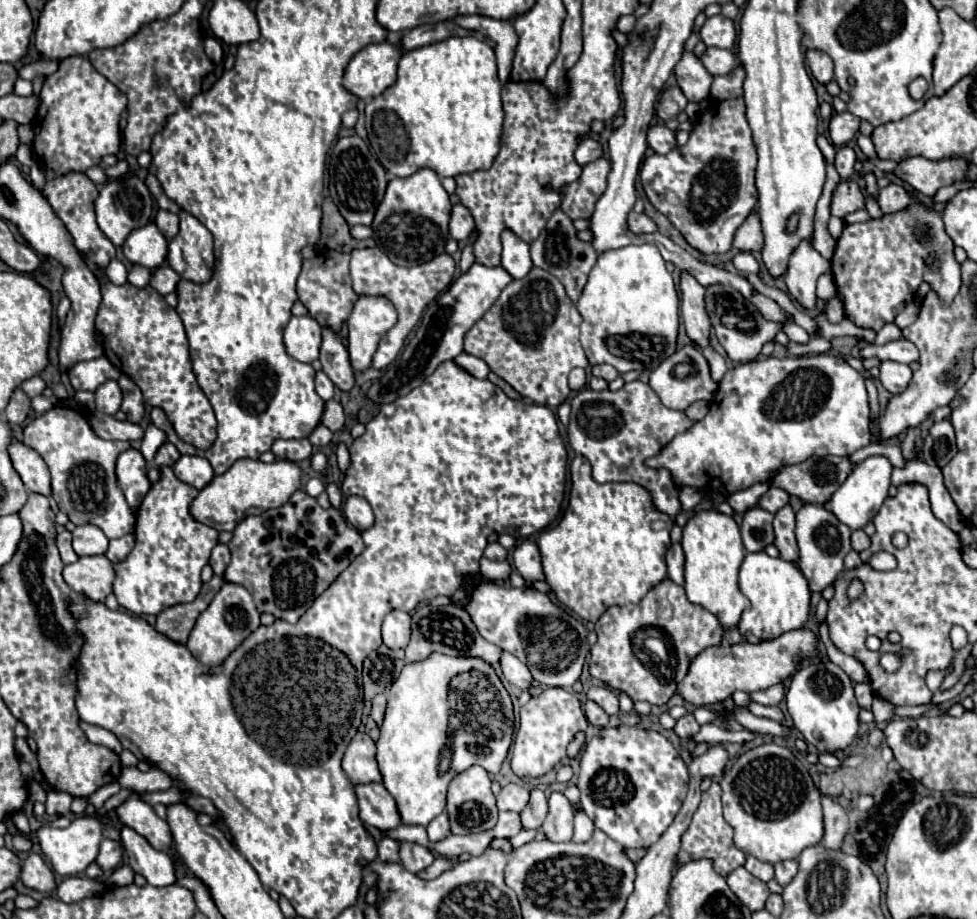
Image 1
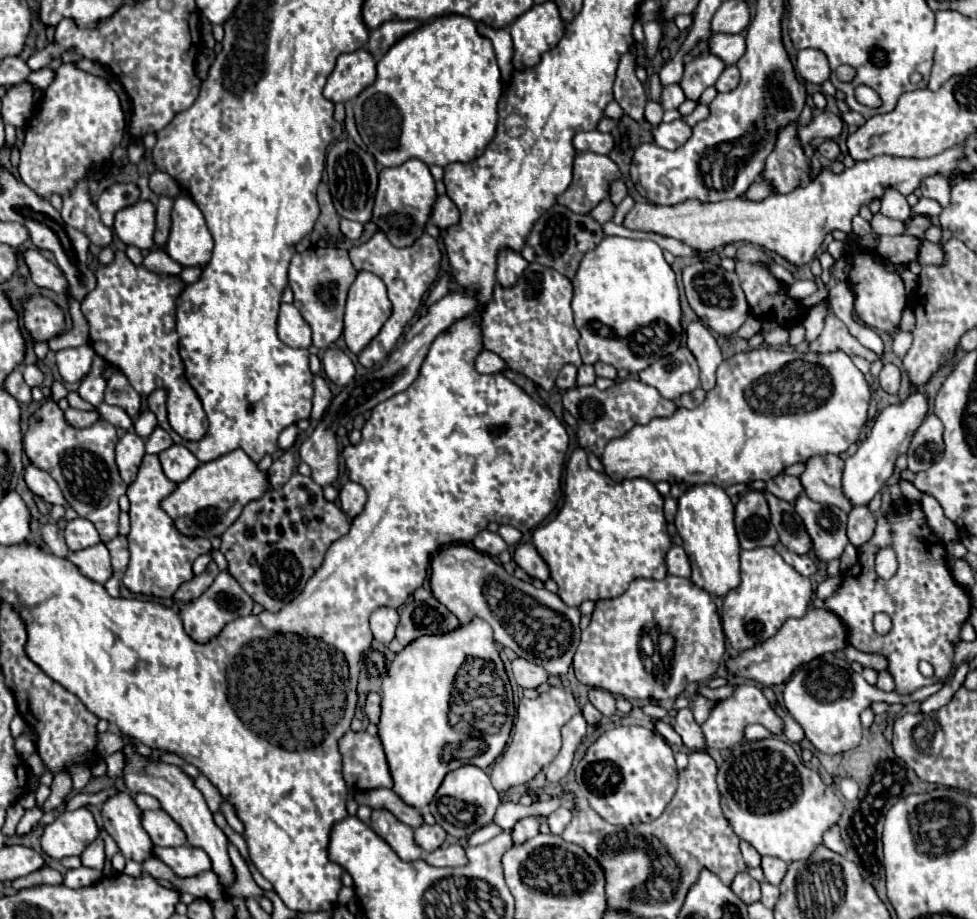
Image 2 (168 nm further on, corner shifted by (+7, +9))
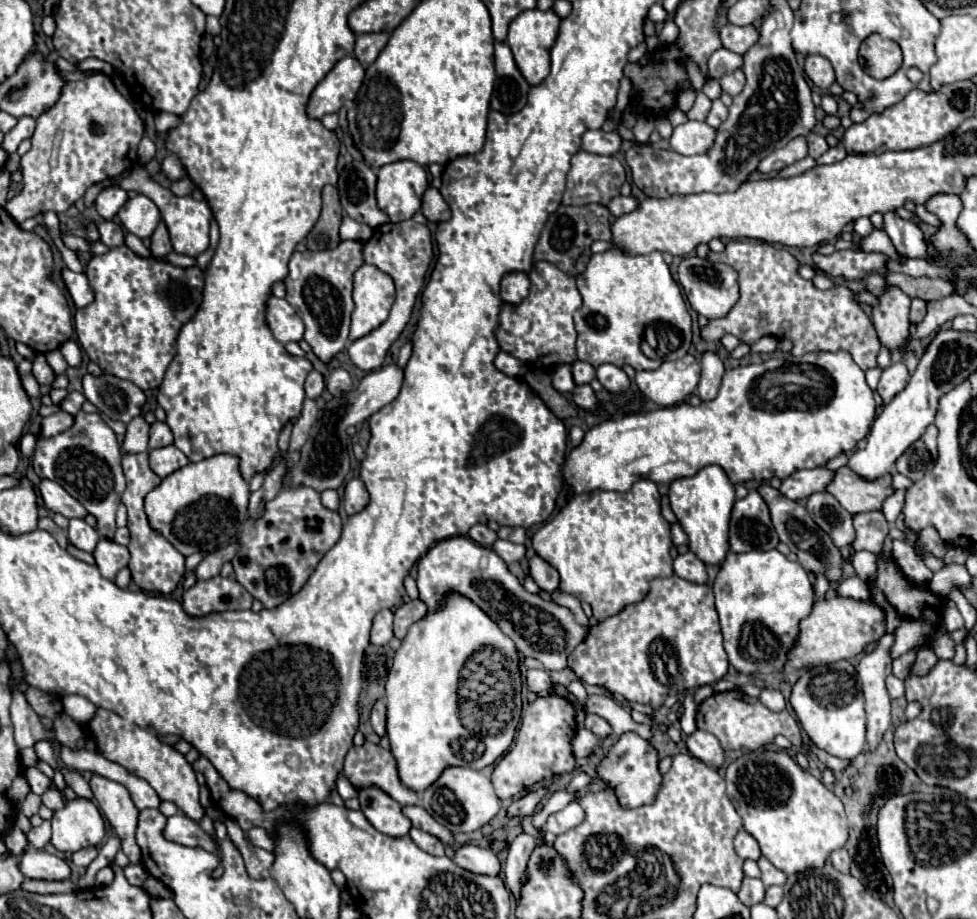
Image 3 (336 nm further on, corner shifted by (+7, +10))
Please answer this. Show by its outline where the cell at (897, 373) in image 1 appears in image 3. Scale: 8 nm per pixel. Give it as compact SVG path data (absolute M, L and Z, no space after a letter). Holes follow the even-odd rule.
M892 363L882 371L880 383L878 383L878 393L884 399L884 403L892 401L896 393L900 393L910 379L910 373L904 363Z

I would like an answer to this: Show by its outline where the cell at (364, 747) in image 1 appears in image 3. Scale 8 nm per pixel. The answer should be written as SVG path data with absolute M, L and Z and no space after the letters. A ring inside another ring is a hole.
M364 741L362 745L352 745L344 759L342 773L356 789L378 787L400 805L418 805L420 801L416 791L408 791L408 787L400 783L392 753L376 743Z

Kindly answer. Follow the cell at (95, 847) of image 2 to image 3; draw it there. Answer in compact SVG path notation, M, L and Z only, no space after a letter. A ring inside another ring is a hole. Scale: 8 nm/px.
M86 847L86 849L80 849L80 851L74 853L72 863L80 865L80 867L88 867L96 857L98 857L98 849L96 847Z

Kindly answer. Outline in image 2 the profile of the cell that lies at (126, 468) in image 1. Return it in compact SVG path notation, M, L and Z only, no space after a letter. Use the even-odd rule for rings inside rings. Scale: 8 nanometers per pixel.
M126 432L116 446L116 464L126 484L132 484L144 458L144 440L136 432Z

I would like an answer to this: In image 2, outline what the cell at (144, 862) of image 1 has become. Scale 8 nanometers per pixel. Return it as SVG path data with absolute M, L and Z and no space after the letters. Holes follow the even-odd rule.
M118 792L102 804L104 830L116 840L126 860L144 862L152 858L152 840L142 828L142 810L128 792Z

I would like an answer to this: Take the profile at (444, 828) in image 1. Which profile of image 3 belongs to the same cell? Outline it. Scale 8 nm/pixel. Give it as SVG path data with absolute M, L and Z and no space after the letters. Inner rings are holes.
M410 829L410 839L422 849L422 851L426 851L426 853L430 853L430 855L444 855L444 843L438 839L438 837L434 837L434 835L430 835L430 833L426 833L426 831L420 831L420 829Z

